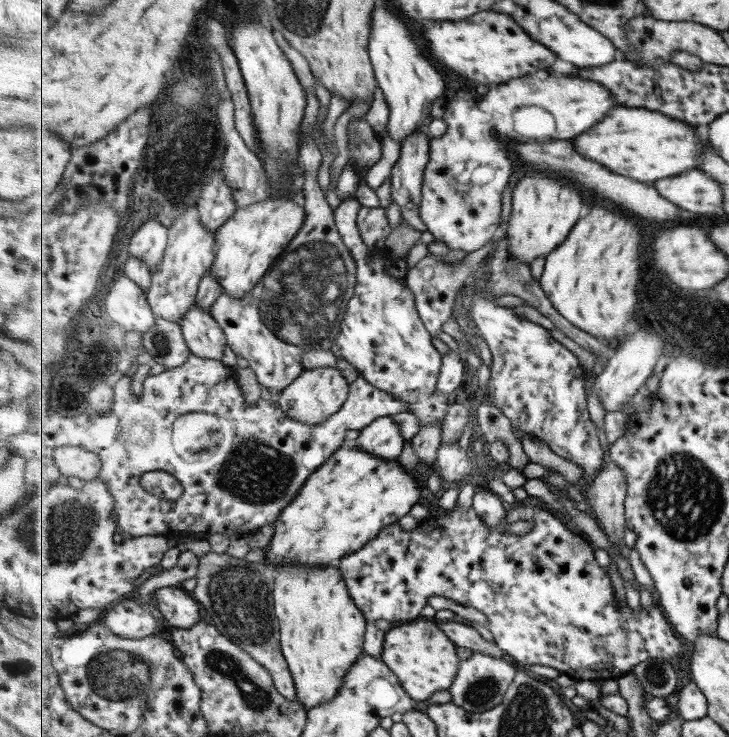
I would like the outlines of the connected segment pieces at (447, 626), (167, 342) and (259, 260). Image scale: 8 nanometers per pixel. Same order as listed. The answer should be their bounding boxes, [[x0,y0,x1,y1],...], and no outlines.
[[437,619,505,659],[142,316,192,370],[208,197,306,298]]

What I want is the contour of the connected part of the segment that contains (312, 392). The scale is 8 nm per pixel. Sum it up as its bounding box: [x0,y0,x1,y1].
[277,366,350,424]

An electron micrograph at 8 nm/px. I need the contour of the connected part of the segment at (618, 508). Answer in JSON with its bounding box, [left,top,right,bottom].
[587,461,628,548]

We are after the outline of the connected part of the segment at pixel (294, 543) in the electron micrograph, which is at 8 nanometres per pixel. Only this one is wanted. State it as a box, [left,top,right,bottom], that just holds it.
[265,447,422,568]

